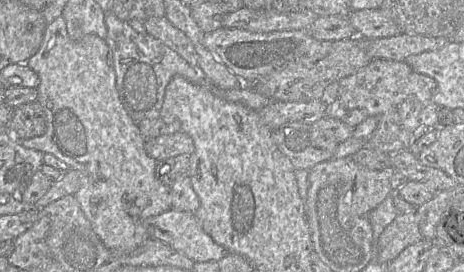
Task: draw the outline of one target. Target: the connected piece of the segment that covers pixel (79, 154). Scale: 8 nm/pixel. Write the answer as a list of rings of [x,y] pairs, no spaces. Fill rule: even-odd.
[[[62,16],[56,18],[51,23],[47,24],[43,33],[43,39],[38,51],[26,62],[39,77],[39,84],[36,87],[37,101],[43,108],[46,117],[46,131],[42,136],[31,139],[18,140],[25,148],[34,149],[41,153],[51,154],[57,159],[64,162],[69,170],[77,170],[81,174],[81,186],[75,193],[74,197],[79,202],[85,216],[90,221],[95,233],[101,239],[103,244],[112,252],[116,253],[131,253],[139,248],[149,237],[146,221],[150,217],[157,216],[170,208],[172,208],[172,199],[170,195],[170,187],[162,183],[156,176],[157,161],[150,157],[145,149],[146,139],[141,134],[138,124],[131,118],[125,109],[120,99],[119,92],[116,86],[116,74],[113,67],[112,52],[107,45],[105,39],[100,38],[95,34],[84,36],[80,40],[71,40],[66,27],[66,22]]]

